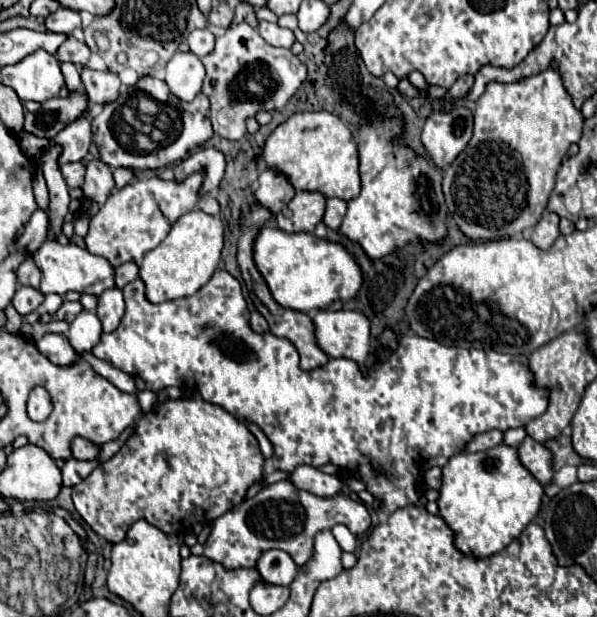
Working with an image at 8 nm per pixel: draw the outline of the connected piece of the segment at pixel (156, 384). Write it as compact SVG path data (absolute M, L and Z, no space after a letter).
M216 270L212 274L212 278L194 294L194 296L188 296L188 298L178 298L178 300L168 300L168 302L160 302L160 304L152 304L148 302L148 298L144 296L144 282L140 278L136 278L134 282L126 284L122 288L122 294L126 298L126 314L120 322L120 326L110 332L110 334L102 334L100 342L92 348L92 354L108 364L112 364L114 368L126 372L126 374L132 374L132 370L146 382L146 388L152 390L152 392L158 392L162 390L164 386L178 386L178 376L182 372L182 380L190 386L194 386L200 396L206 400L206 402L212 402L212 404L220 404L224 410L228 410L234 418L250 424L254 422L264 434L266 438L270 440L272 448L274 448L274 454L272 454L272 464L276 470L286 470L286 472L292 472L296 466L322 466L326 462L342 468L342 470L350 470L354 474L358 474L358 478L366 484L366 490L380 502L380 512L384 512L386 516L390 516L394 510L398 508L404 508L404 506L410 506L410 504L416 504L422 496L420 492L420 478L426 470L430 470L432 466L444 466L454 454L462 452L466 448L466 444L476 436L476 434L482 434L482 432L488 432L488 430L510 430L510 428L524 428L530 420L538 418L540 414L546 412L548 408L548 396L550 396L550 390L548 388L542 388L542 386L536 386L534 384L534 374L530 372L528 368L528 358L526 358L526 364L524 364L524 358L522 356L510 356L510 354L498 354L494 350L466 350L466 348L454 348L454 346L442 346L440 342L434 342L434 340L428 340L428 338L418 338L416 334L408 334L408 336L402 336L400 338L400 346L398 350L392 352L392 356L388 356L384 362L374 362L374 364L366 364L366 374L362 374L358 362L354 360L348 360L348 358L330 358L328 364L316 368L316 370L310 370L310 372L304 372L300 370L300 364L298 364L298 352L294 348L294 344L286 338L278 338L270 332L264 332L264 334L256 334L252 328L250 328L250 312L248 312L248 306L246 306L246 300L242 296L242 286L240 282L230 276L226 270Z

